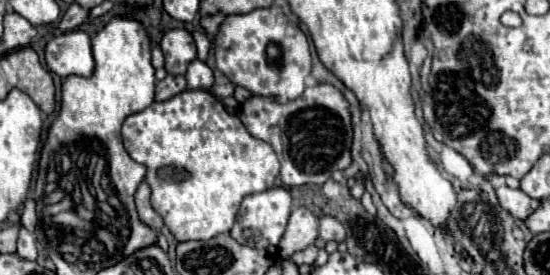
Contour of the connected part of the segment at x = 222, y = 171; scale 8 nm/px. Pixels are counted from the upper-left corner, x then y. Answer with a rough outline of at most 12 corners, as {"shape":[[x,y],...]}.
{"shape":[[207,90],[123,122],[179,240],[229,232],[279,160]]}

